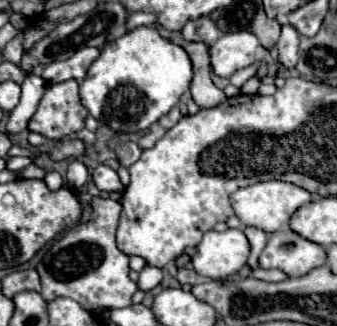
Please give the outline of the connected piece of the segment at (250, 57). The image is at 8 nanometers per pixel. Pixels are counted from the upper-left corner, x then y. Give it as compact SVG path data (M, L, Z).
M229 32L218 38L212 52L212 70L220 78L232 76L236 70L254 64L258 38L252 32Z

